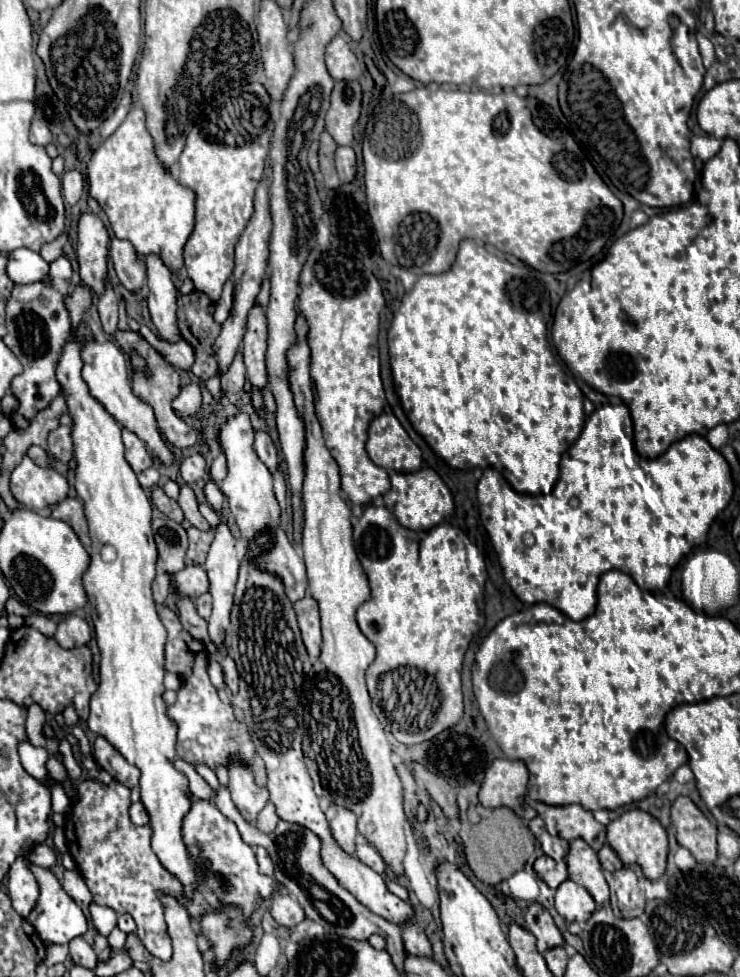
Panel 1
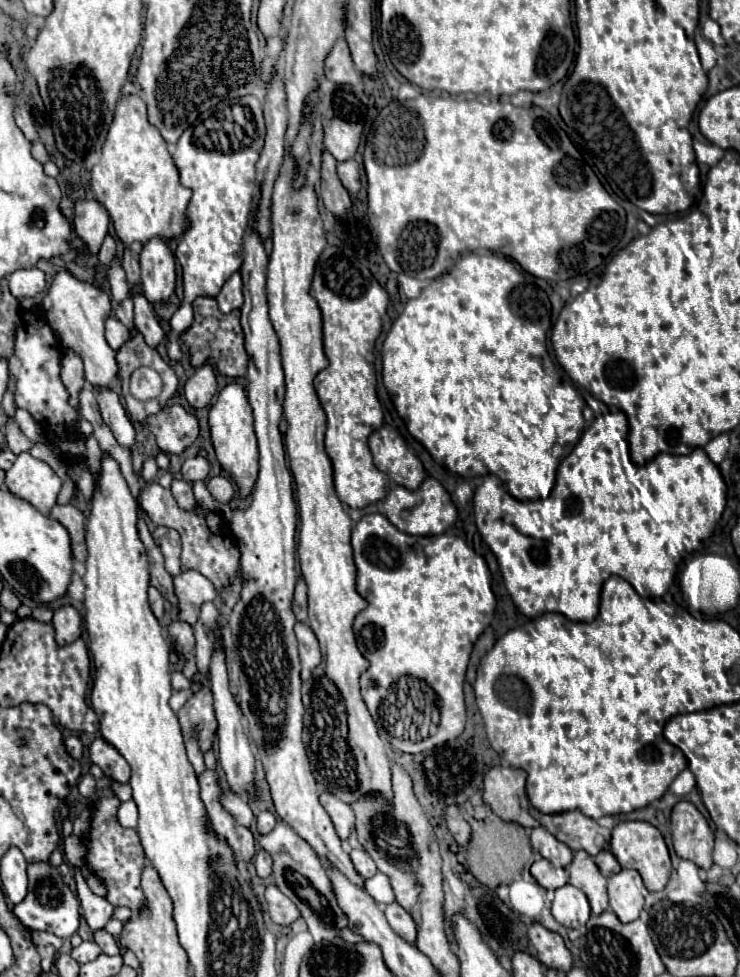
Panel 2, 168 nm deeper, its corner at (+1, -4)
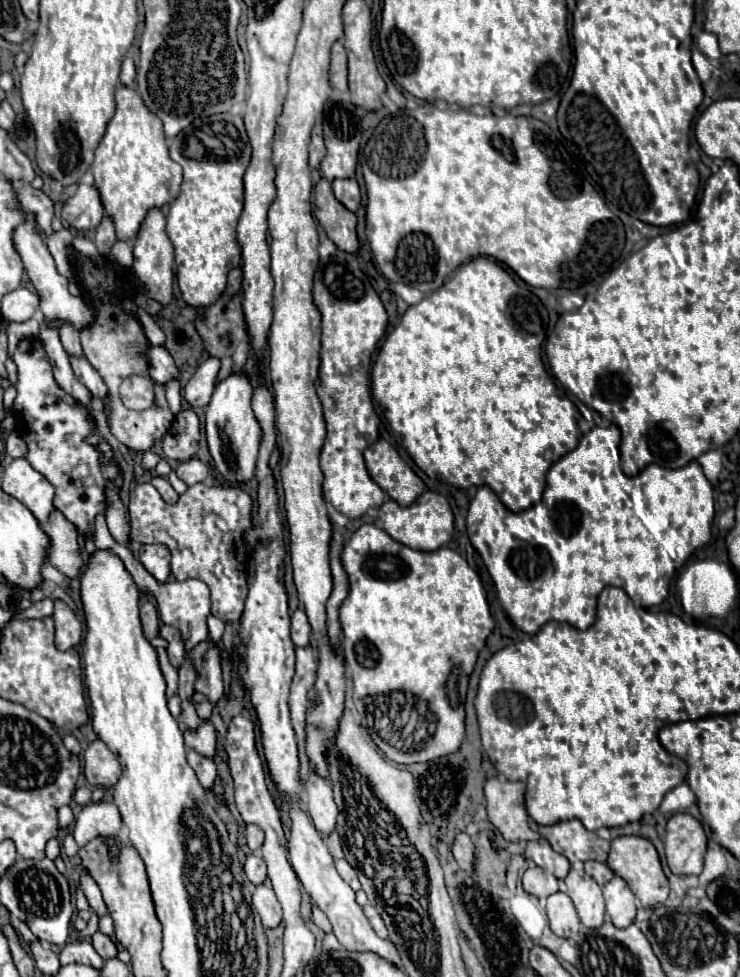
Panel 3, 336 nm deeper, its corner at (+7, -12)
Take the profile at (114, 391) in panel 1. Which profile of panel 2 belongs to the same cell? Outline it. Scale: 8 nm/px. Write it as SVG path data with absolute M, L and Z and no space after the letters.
M61 271L55 275L47 297L43 299L43 315L47 323L51 325L55 337L61 341L63 347L75 351L85 369L85 381L89 381L93 387L107 389L117 379L117 361L115 351L105 341L105 319L111 315L111 299L107 293L95 285L89 285L85 281L75 279L71 273Z

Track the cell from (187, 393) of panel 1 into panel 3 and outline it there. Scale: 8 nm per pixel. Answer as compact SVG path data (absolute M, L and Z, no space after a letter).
M209 357L197 367L195 375L189 379L189 383L185 387L185 399L189 401L189 405L193 409L207 407L207 403L213 395L213 389L215 389L217 373L219 373L219 361L217 361L217 357Z

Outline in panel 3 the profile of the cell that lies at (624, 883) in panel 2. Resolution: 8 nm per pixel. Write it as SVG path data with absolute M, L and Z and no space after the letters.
M613 877L605 887L603 887L603 897L607 905L607 915L611 917L613 925L619 929L629 927L635 919L635 895L627 887L627 883L621 877Z

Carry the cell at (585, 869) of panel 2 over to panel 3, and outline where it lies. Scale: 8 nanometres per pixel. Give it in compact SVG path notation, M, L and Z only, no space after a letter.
M575 863L565 877L567 895L571 897L581 923L589 929L599 929L605 921L605 903L601 895L601 885L597 885L585 871L581 863Z

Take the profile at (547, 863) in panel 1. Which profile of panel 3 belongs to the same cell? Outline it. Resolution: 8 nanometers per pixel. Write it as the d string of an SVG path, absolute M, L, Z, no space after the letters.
M529 867L523 875L523 889L539 899L545 899L553 893L559 891L557 887L557 879L551 873L545 873L539 867Z

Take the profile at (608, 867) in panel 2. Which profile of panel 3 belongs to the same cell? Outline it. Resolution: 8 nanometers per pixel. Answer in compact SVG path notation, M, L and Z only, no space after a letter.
M585 861L585 873L589 873L599 885L605 885L615 877L615 873L605 863L599 861Z

